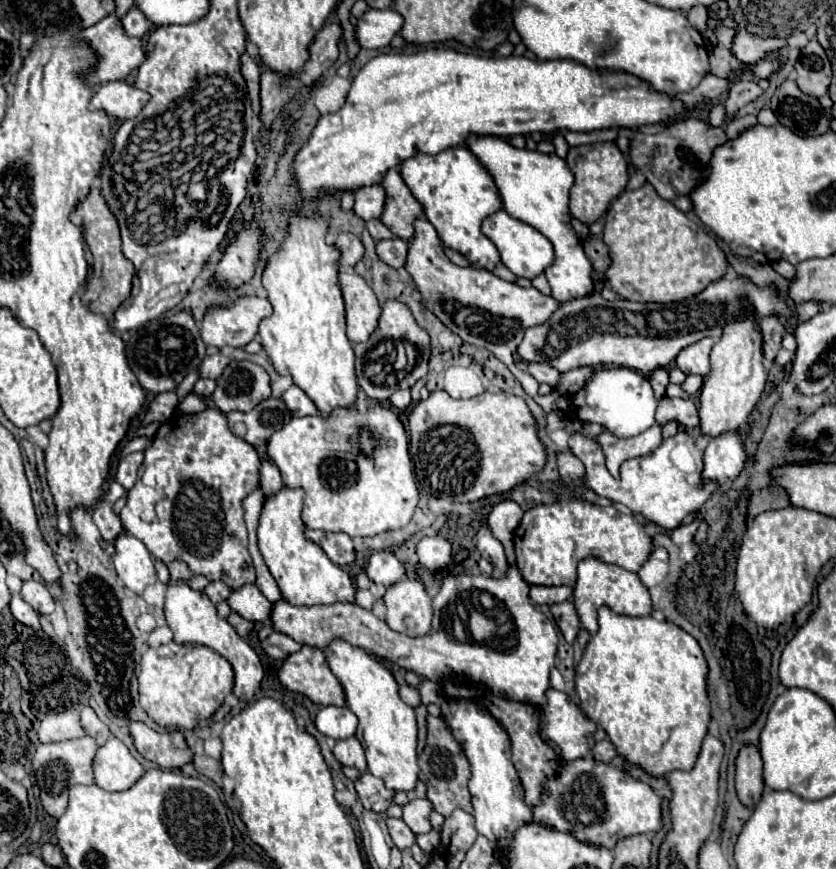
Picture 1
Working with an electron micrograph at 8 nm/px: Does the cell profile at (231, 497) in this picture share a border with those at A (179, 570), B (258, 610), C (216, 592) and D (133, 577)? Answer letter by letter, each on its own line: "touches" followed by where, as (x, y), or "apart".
A: touches (185, 564)
B: touches (243, 586)
C: touches (223, 582)
D: touches (141, 542)

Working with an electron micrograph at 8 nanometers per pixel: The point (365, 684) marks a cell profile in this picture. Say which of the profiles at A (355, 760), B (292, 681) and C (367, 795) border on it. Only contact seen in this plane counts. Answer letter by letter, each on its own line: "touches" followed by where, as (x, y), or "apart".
A: touches (363, 750)
B: touches (335, 677)
C: touches (381, 780)

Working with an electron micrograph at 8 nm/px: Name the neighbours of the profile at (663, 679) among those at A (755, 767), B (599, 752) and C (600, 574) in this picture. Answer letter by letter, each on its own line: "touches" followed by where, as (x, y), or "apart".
A: apart
B: touches (613, 745)
C: touches (616, 613)

